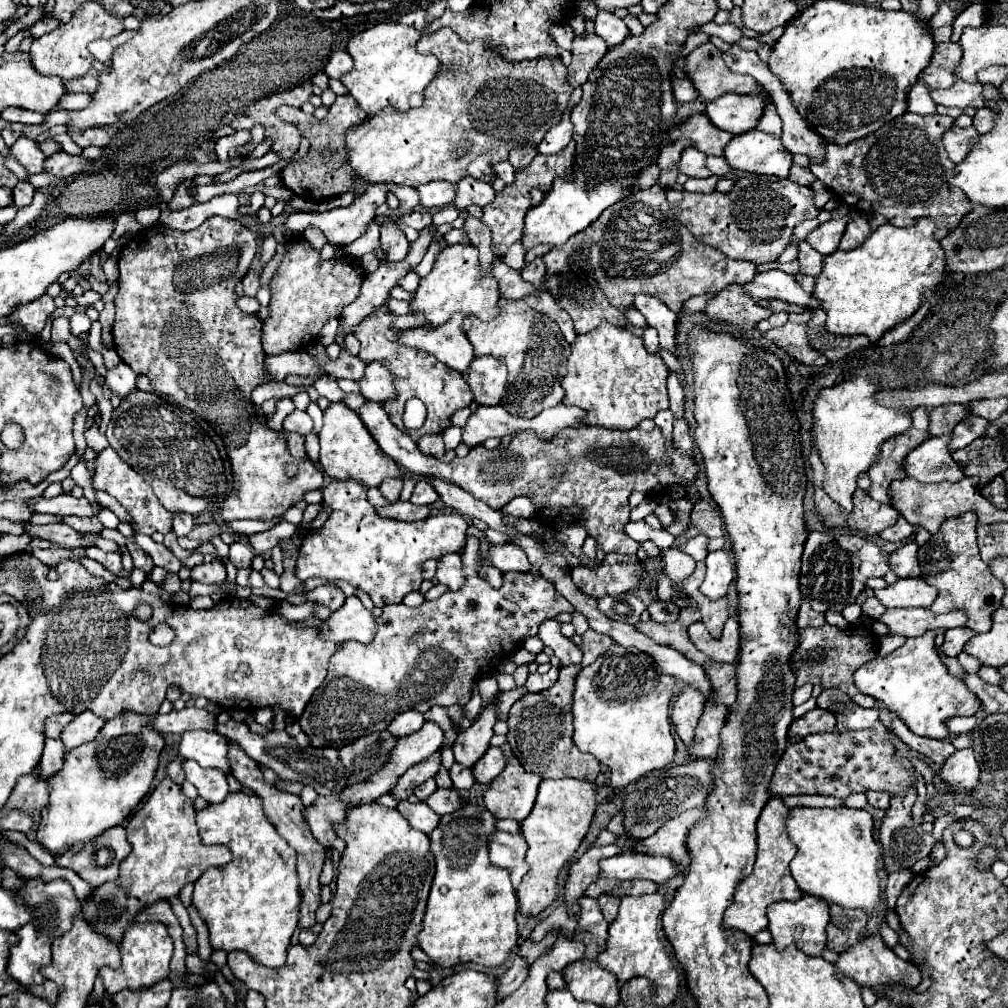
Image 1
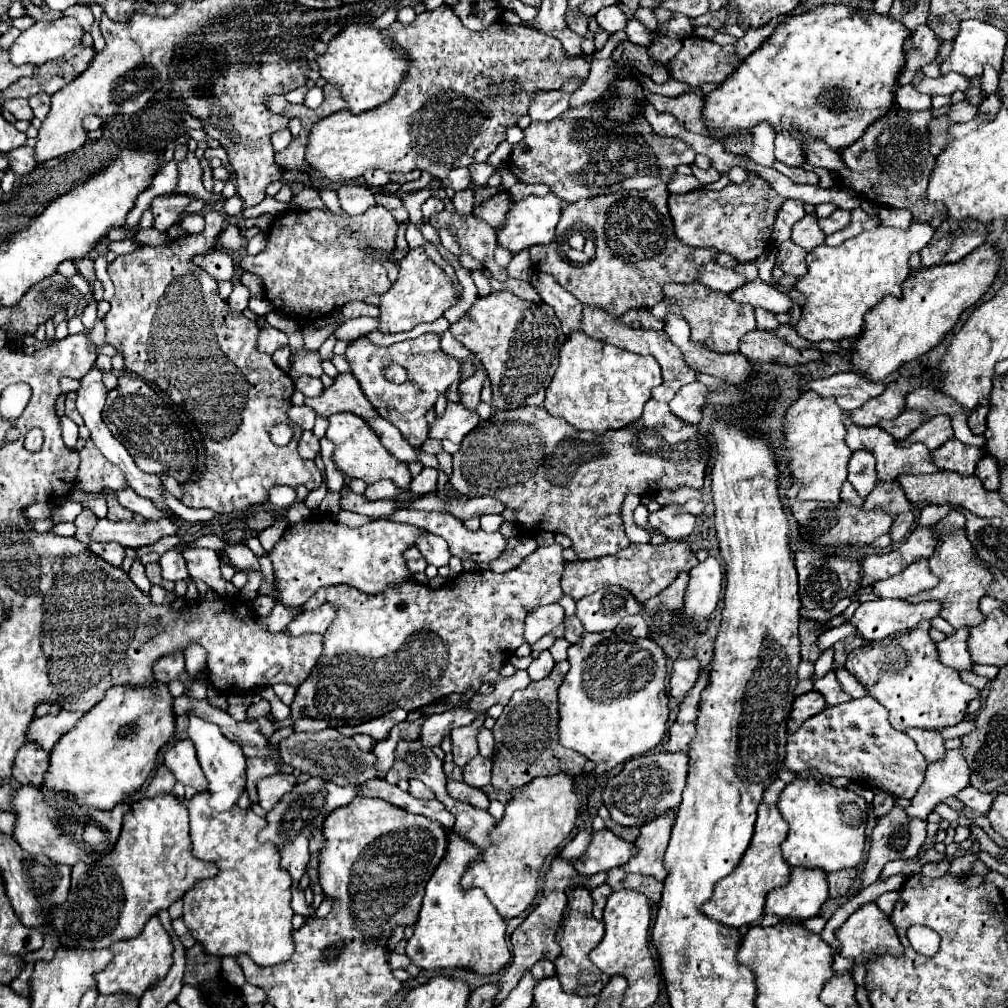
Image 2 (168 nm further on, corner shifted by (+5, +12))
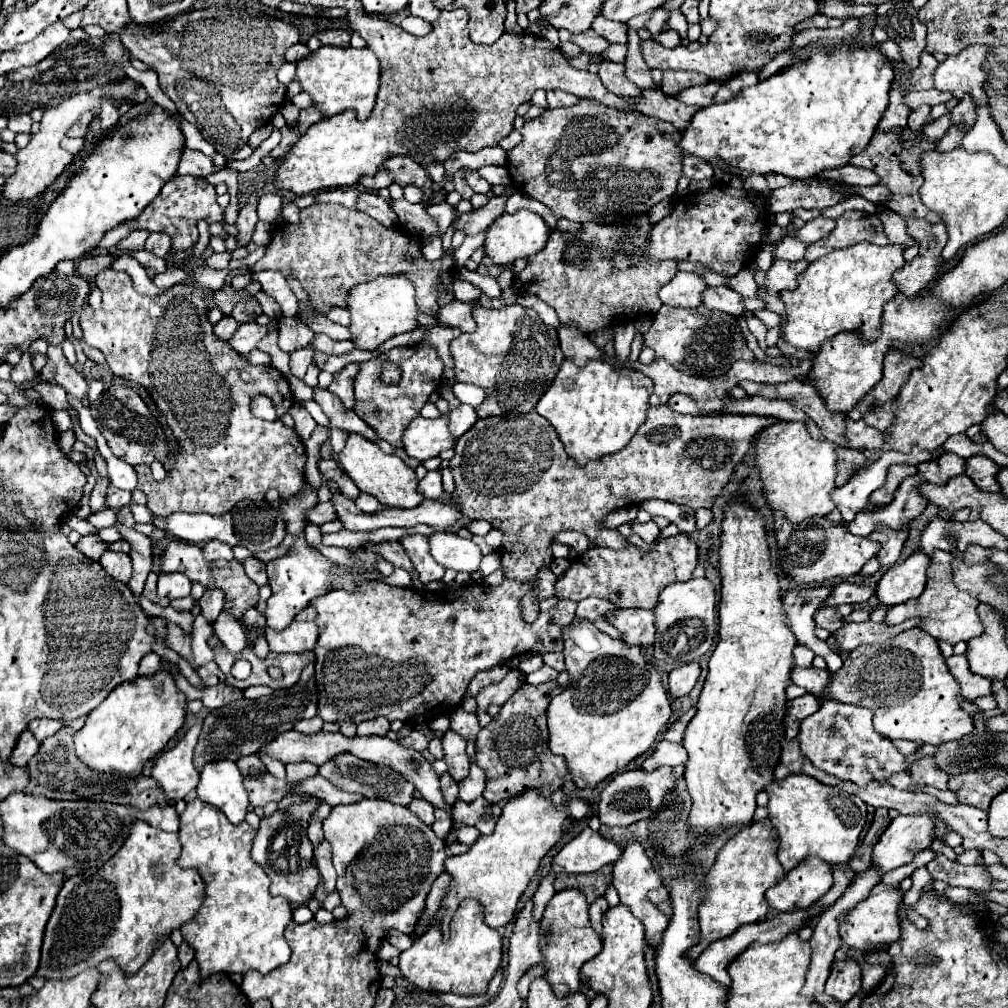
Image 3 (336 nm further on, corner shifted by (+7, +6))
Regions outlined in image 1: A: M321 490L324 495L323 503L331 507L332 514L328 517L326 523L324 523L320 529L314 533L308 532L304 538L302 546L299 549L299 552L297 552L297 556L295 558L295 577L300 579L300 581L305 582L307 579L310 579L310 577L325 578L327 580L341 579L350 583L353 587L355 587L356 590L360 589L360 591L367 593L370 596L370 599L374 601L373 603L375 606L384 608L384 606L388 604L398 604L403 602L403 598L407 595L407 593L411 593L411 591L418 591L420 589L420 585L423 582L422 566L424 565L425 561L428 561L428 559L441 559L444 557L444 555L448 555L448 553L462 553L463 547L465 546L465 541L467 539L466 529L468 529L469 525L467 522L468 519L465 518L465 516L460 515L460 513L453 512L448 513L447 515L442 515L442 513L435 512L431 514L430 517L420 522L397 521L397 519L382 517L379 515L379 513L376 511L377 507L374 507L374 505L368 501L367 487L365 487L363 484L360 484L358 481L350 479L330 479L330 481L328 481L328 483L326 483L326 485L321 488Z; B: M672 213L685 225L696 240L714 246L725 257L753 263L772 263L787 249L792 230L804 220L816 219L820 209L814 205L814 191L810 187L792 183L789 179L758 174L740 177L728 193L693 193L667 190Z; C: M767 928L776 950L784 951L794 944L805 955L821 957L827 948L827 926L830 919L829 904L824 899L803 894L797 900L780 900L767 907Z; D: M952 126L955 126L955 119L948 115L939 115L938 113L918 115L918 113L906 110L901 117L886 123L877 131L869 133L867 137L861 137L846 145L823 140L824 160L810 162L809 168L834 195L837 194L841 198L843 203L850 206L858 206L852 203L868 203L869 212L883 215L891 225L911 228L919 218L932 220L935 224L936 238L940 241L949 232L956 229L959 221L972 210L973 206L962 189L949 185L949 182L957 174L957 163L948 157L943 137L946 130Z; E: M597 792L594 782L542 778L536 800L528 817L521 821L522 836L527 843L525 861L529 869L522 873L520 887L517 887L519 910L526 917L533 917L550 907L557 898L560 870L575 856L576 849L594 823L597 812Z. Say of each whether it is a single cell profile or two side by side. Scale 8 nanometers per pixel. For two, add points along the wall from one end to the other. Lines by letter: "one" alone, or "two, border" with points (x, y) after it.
A: one
B: one
C: one
D: one
E: one

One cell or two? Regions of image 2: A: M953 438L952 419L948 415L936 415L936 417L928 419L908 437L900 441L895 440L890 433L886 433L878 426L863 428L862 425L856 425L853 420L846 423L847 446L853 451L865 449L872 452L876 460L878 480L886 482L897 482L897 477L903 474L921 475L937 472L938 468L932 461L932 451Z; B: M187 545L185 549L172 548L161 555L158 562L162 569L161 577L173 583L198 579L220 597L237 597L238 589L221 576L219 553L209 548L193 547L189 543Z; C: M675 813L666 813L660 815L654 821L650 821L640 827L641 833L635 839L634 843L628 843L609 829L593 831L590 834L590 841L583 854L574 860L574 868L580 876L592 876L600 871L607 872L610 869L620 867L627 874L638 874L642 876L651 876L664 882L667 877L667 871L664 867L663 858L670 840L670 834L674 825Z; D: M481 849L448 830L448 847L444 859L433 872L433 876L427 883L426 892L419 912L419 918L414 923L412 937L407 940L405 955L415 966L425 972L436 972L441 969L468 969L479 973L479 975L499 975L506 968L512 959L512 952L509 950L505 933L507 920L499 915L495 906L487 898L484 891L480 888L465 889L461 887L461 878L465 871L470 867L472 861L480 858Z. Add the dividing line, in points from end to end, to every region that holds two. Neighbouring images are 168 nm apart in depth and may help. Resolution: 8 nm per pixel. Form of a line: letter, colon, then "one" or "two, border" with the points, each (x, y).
A: two, border (899, 441), (904, 446), (914, 442), (922, 442), (931, 452)
B: two, border (181, 549), (185, 566), (191, 578)
C: two, border (634, 843), (637, 851), (620, 867)
D: one

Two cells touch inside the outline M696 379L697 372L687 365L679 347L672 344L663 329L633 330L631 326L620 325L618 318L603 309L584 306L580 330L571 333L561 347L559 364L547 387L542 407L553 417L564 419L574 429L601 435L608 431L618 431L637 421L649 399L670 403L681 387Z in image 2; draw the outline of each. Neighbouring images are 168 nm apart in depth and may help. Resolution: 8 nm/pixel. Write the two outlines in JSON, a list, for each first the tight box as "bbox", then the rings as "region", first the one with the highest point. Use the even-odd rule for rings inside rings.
[{"bbox":[580,306,697,403],"region":[[[584,306],[580,330],[586,335],[594,337],[596,340],[615,345],[615,347],[619,347],[619,349],[625,349],[638,355],[646,356],[649,354],[655,358],[662,370],[662,383],[652,390],[652,398],[657,402],[670,403],[671,399],[675,397],[681,387],[693,383],[697,379],[697,372],[687,365],[687,362],[684,361],[683,354],[680,353],[679,347],[672,344],[667,332],[664,332],[663,329],[633,330],[631,326],[620,325],[618,318],[606,313],[603,309]]]},{"bbox":[542,331,662,435],"region":[[[574,331],[563,343],[559,364],[545,393],[542,407],[579,431],[601,435],[618,431],[643,414],[652,390],[662,383],[662,370],[651,355],[638,355]]]}]

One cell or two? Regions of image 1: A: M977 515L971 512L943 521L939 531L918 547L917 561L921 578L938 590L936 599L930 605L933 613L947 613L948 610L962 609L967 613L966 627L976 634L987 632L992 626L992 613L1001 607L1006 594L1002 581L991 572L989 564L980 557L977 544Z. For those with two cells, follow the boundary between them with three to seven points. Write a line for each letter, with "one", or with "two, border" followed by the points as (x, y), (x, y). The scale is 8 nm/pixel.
A: one

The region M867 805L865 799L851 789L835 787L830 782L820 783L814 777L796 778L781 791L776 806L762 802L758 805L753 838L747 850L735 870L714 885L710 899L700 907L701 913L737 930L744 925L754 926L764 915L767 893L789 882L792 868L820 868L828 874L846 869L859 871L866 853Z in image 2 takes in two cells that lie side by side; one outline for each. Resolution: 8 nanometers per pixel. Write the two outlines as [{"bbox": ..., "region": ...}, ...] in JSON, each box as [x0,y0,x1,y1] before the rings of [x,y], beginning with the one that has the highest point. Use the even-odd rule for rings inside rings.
[{"bbox":[776,777,867,874],"region":[[[814,777],[796,778],[784,787],[776,803],[778,812],[788,824],[787,838],[781,844],[784,861],[791,868],[820,868],[828,874],[846,869],[859,871],[866,853],[867,805],[865,799],[851,789],[835,787],[830,782],[820,783]]]},{"bbox":[700,802,792,930],"region":[[[761,802],[758,805],[753,838],[747,850],[741,856],[741,861],[735,870],[714,885],[710,899],[700,907],[701,913],[713,921],[737,930],[744,925],[758,924],[758,920],[764,915],[767,893],[789,882],[792,868],[784,861],[781,852],[781,844],[785,842],[787,834],[788,824],[782,819],[777,806]]]}]

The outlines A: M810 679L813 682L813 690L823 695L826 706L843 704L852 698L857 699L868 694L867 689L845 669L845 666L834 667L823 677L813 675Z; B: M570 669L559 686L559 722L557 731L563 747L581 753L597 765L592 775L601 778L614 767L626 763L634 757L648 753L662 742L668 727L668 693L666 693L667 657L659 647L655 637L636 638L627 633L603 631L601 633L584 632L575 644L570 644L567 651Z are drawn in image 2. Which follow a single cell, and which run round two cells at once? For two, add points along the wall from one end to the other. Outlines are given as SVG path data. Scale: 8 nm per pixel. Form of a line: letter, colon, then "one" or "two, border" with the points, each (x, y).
A: two, border (833, 669), (836, 680), (851, 698)
B: one

